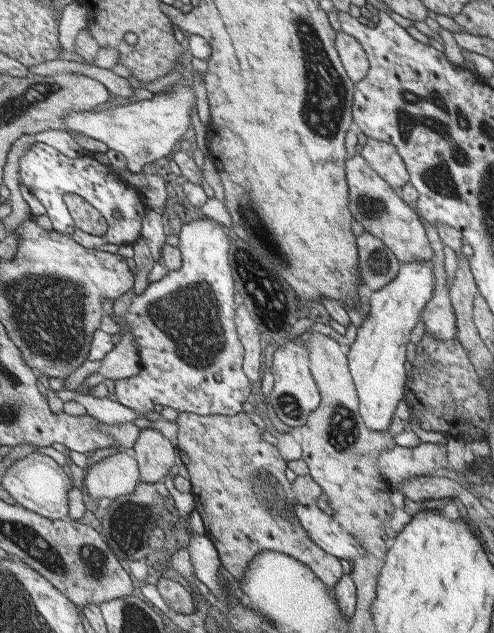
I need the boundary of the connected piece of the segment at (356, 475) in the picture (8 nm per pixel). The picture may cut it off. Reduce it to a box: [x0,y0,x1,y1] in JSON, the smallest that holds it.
[293,330,395,540]

